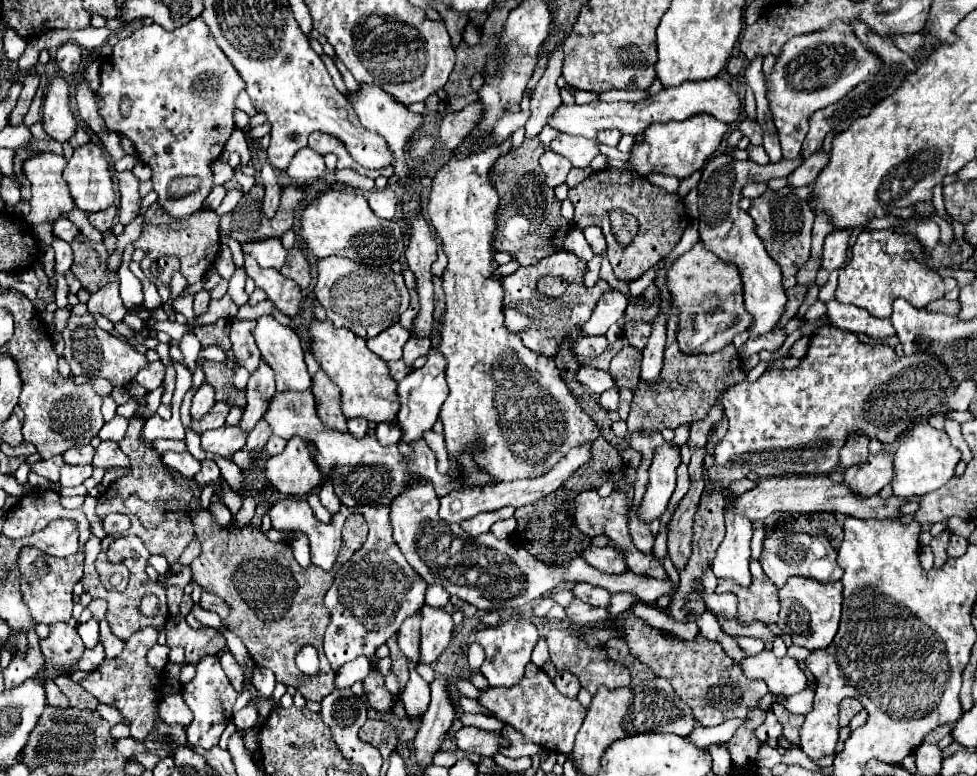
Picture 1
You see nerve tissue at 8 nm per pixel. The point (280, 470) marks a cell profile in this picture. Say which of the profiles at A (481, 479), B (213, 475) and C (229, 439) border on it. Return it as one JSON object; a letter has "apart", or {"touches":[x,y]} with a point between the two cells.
{"A":{"touches":[312,453]},"B":"apart","C":"apart"}

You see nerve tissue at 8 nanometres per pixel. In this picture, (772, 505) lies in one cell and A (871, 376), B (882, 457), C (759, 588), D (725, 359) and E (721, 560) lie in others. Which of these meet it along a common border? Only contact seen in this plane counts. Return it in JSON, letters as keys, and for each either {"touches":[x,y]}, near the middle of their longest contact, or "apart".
{"A":{"touches":[793,474]},"B":{"touches":[856,493]},"C":"apart","D":"apart","E":{"touches":[741,514]}}

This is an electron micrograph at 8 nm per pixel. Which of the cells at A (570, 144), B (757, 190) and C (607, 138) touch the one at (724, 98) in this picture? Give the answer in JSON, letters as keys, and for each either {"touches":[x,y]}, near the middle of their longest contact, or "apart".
{"A":{"touches":[579,135]},"B":"apart","C":{"touches":[609,128]}}

